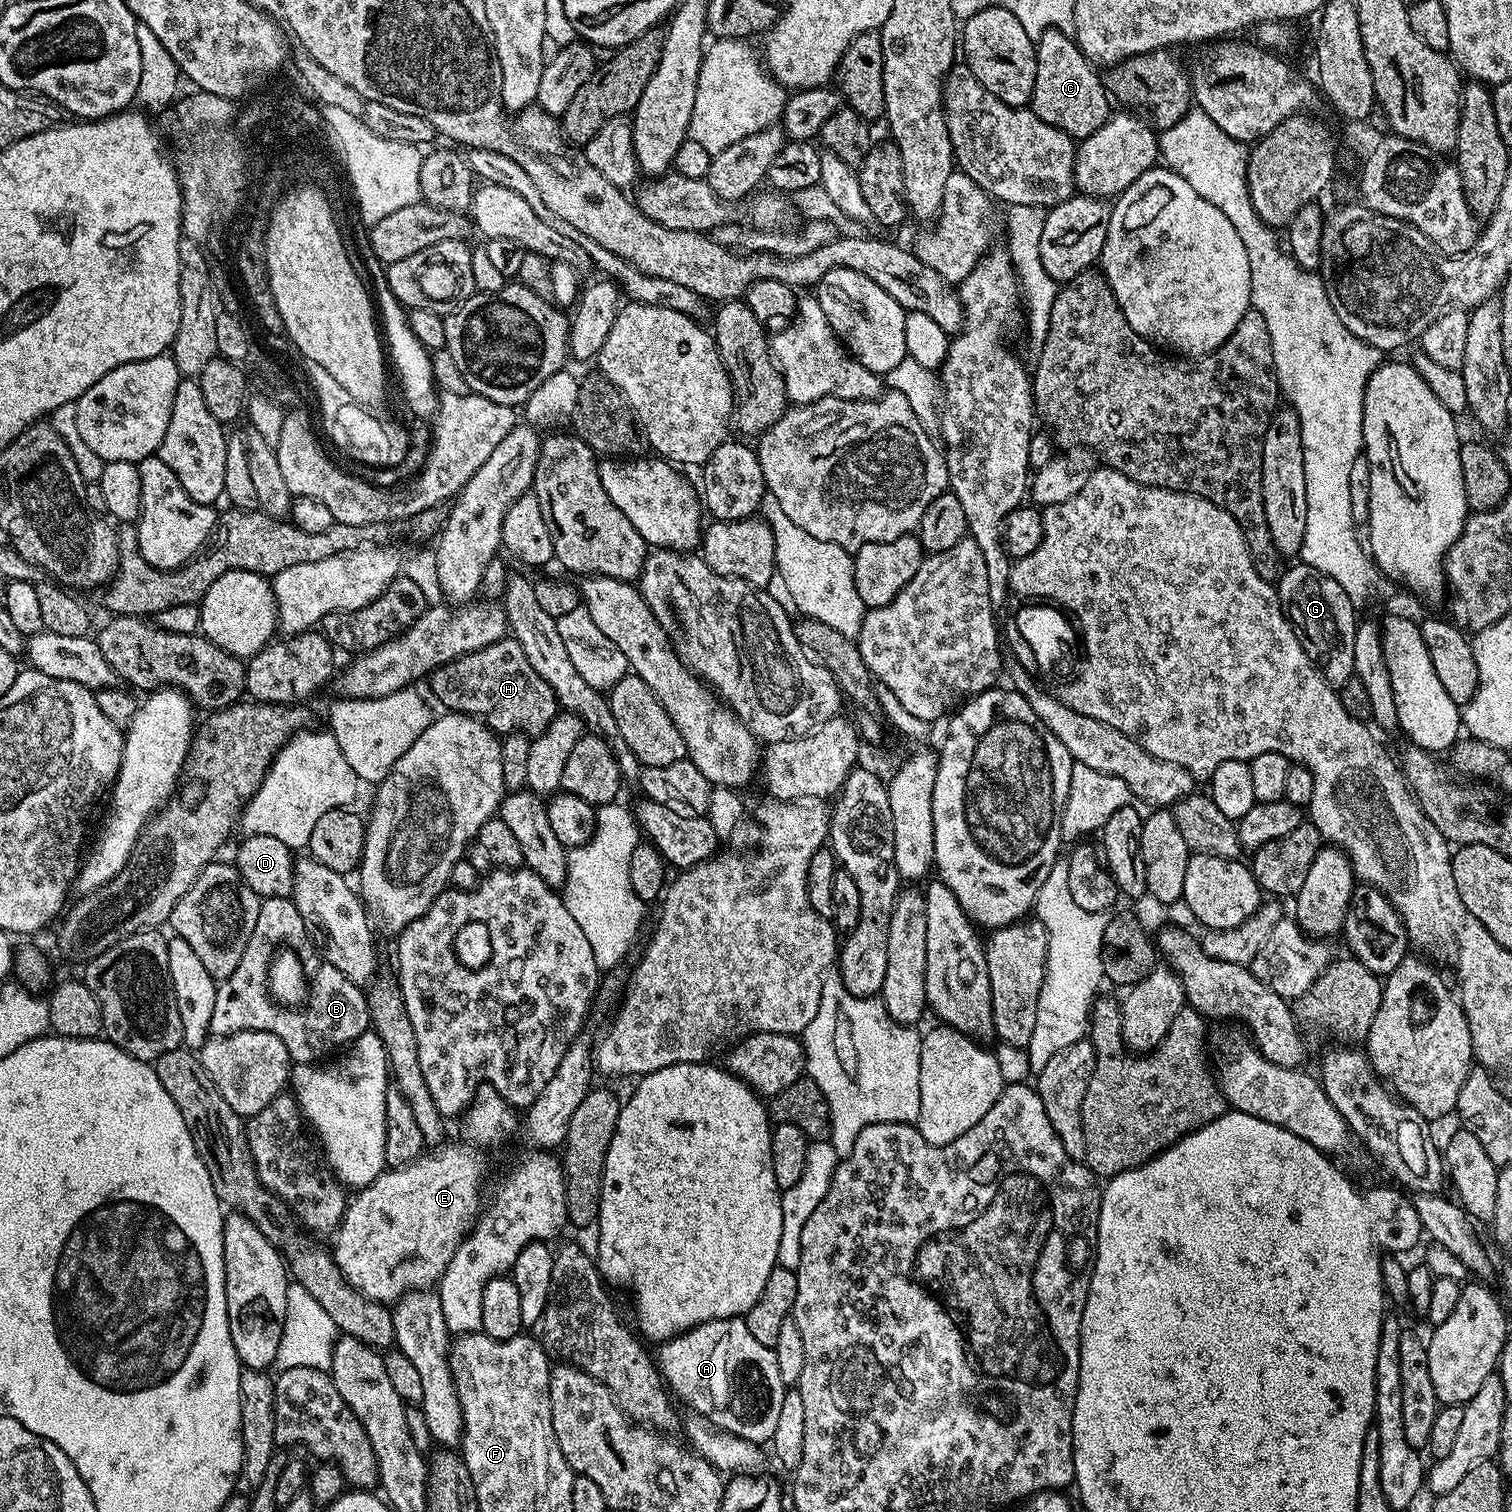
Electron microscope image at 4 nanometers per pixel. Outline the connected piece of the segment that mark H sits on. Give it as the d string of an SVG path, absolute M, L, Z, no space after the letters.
M515 638L499 640L482 650L461 656L452 664L444 664L431 673L431 680L433 694L445 704L443 707L447 711L475 716L497 734L512 734L519 730L529 737L538 737L546 726L550 726L558 711L554 690L550 690L538 670L530 666L526 650L522 650Z

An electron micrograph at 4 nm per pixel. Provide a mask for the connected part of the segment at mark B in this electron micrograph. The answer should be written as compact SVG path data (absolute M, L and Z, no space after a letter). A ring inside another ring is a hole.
M277 896L263 897L258 910L258 922L254 922L254 934L250 934L250 942L246 942L246 950L242 950L242 962L238 962L238 970L216 985L214 1014L210 1017L211 1035L269 1032L286 1042L292 1063L297 1065L323 1061L369 1031L370 1013L365 989L350 982L350 978L346 978L338 966L330 966L317 945L316 948L312 945L311 939L313 937L308 924L302 914L298 914L298 906L293 900ZM283 948L296 952L310 989L306 1003L297 1008L277 1003L269 991L268 971L272 958Z

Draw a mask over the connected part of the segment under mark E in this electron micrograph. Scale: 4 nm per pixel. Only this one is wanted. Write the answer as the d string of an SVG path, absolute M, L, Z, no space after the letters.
M459 1142L460 1144L447 1143L440 1147L425 1152L414 1163L407 1164L406 1167L395 1169L387 1169L374 1180L373 1183L367 1185L366 1188L359 1189L356 1198L349 1201L344 1211L344 1217L340 1221L334 1239L336 1242L332 1245L332 1253L336 1264L339 1266L340 1273L344 1276L352 1288L358 1289L366 1297L370 1297L374 1301L383 1304L392 1304L399 1300L407 1292L421 1291L433 1287L438 1281L442 1273L445 1272L446 1266L449 1265L450 1258L454 1256L454 1251L458 1248L464 1237L468 1234L471 1224L479 1217L482 1200L480 1204L480 1194L482 1192L482 1182L484 1180L484 1172L486 1170L485 1156L481 1151L467 1142Z

